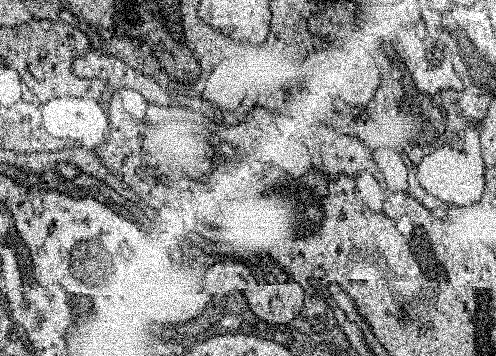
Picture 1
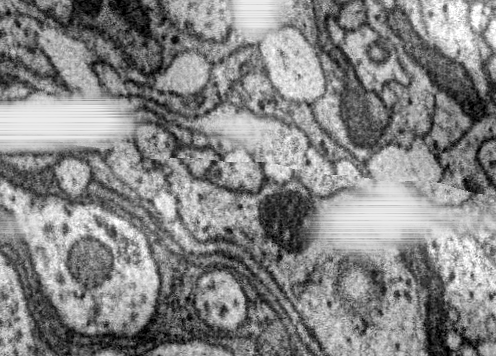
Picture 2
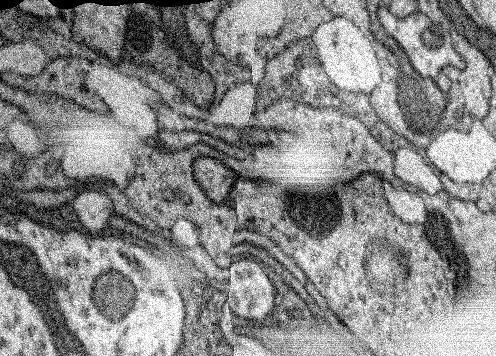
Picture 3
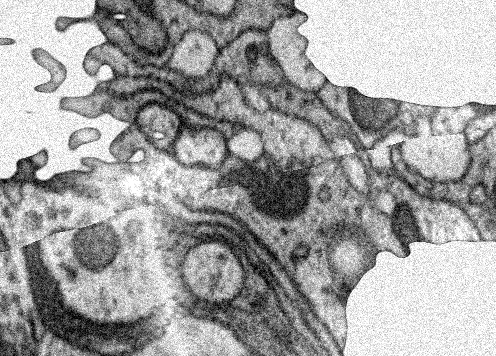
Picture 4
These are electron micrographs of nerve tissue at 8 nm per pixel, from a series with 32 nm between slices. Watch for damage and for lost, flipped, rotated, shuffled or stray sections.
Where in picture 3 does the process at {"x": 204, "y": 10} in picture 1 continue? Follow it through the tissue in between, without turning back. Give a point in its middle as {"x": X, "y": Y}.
{"x": 248, "y": 33}

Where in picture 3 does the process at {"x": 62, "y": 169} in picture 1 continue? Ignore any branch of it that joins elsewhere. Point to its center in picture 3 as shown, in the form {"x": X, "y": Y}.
{"x": 95, "y": 209}

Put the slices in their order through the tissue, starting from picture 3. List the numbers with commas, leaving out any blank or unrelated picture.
3, 2, 4, 1

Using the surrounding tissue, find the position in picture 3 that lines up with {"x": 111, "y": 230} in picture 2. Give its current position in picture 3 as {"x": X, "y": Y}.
{"x": 133, "y": 261}

